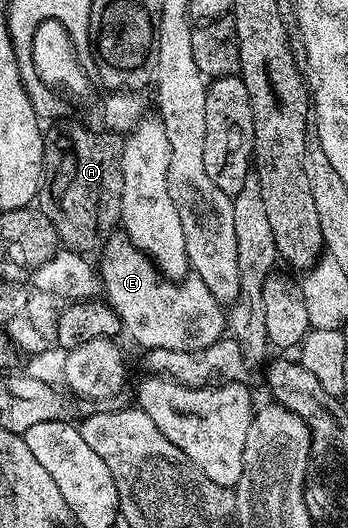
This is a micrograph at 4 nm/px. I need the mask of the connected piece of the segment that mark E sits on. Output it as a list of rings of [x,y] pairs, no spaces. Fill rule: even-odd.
[[[114,234],[105,242],[105,247],[100,249],[99,257],[101,256],[101,264],[99,260],[99,284],[103,289],[104,299],[114,310],[119,314],[121,319],[121,327],[137,344],[142,344],[142,349],[158,348],[159,350],[183,350],[184,352],[202,352],[207,346],[211,346],[216,340],[222,339],[227,332],[227,312],[222,304],[215,298],[215,294],[211,294],[211,290],[207,290],[207,286],[203,282],[203,278],[199,278],[196,274],[189,274],[184,279],[179,281],[171,281],[164,279],[153,261],[145,256],[135,247],[129,240],[129,237],[124,234]]]

